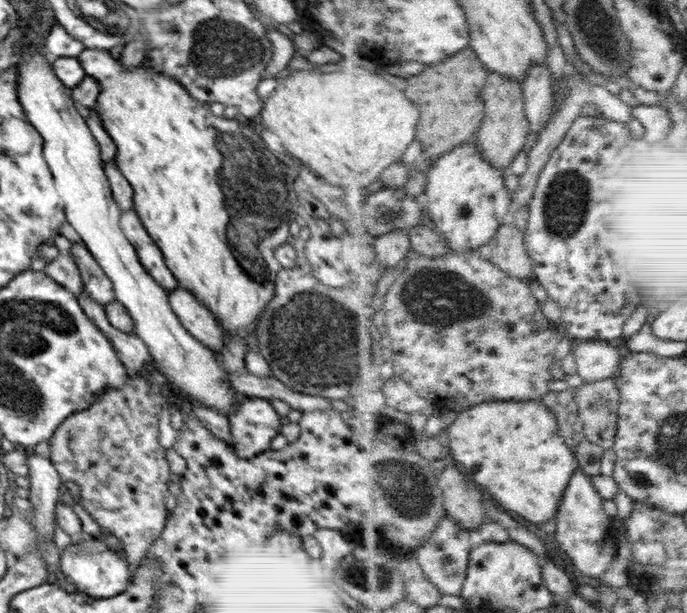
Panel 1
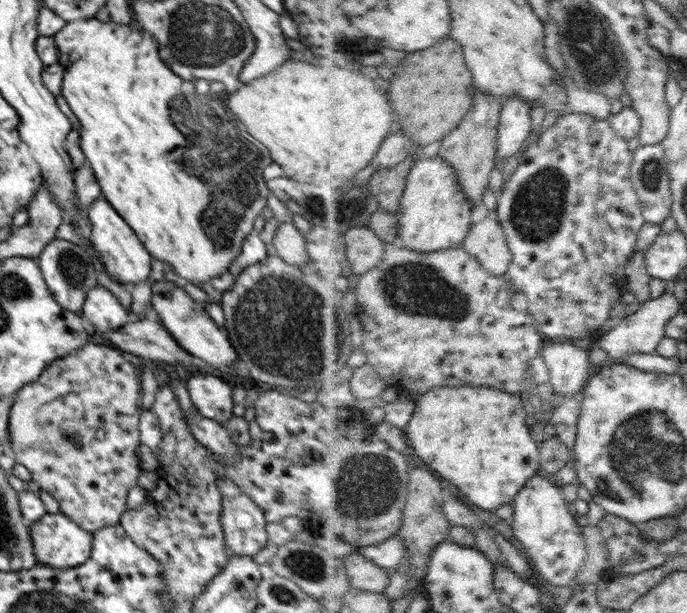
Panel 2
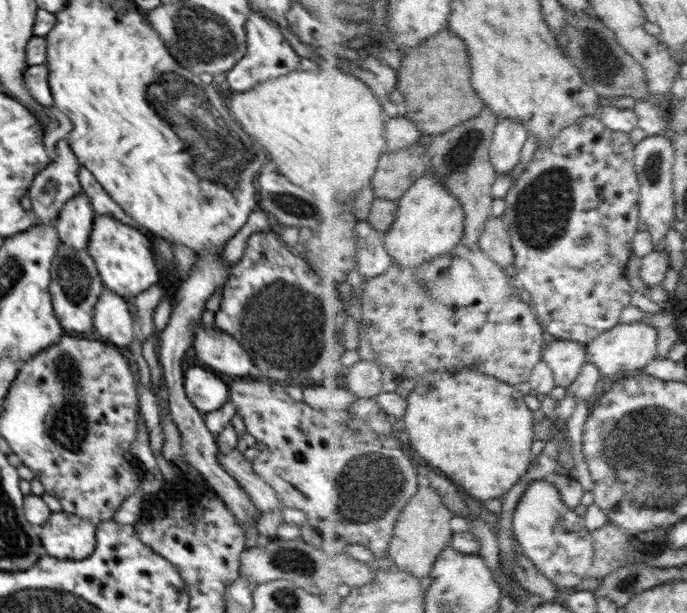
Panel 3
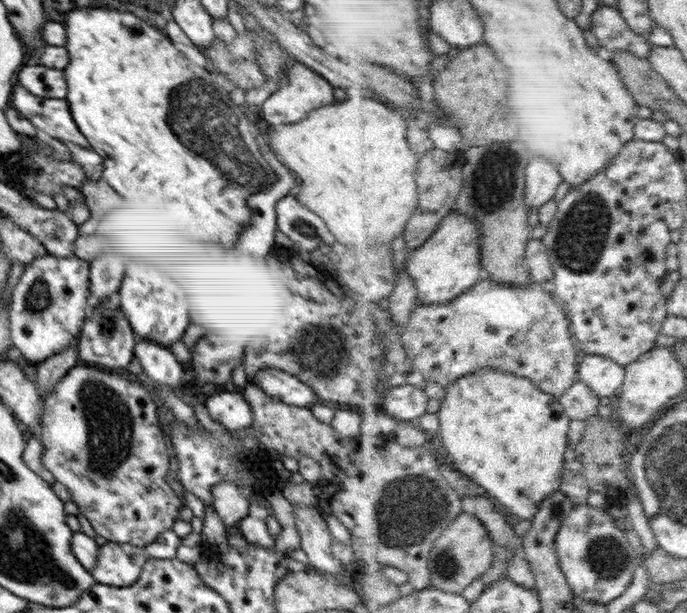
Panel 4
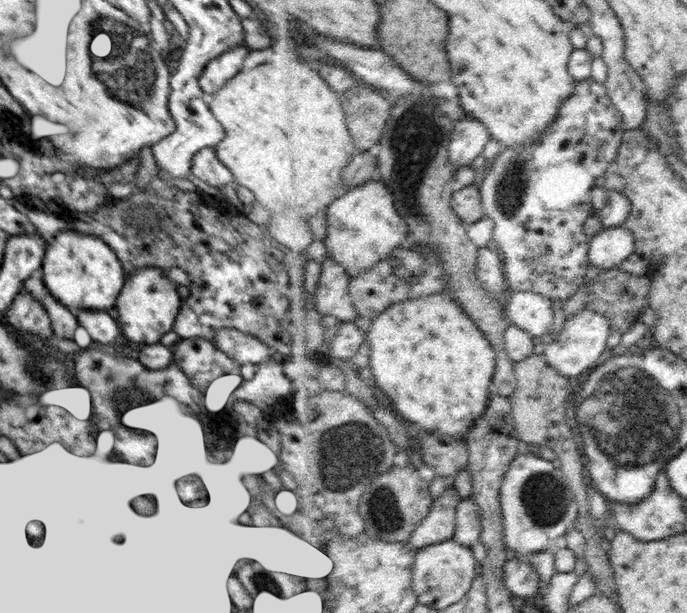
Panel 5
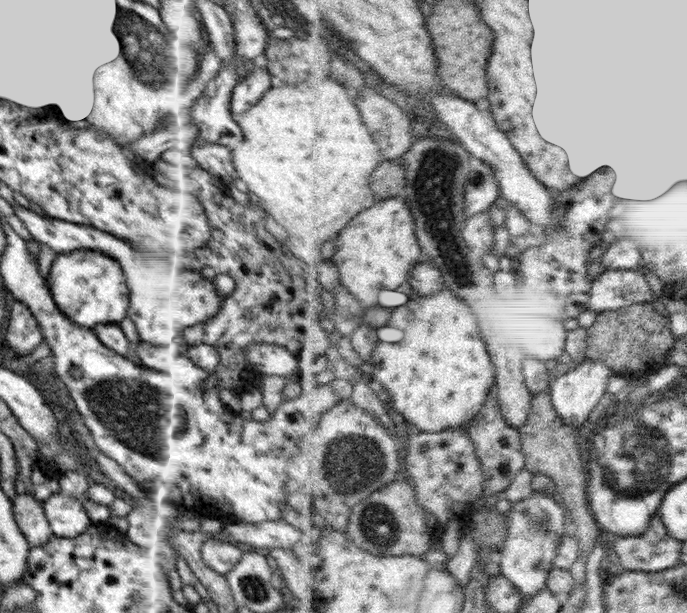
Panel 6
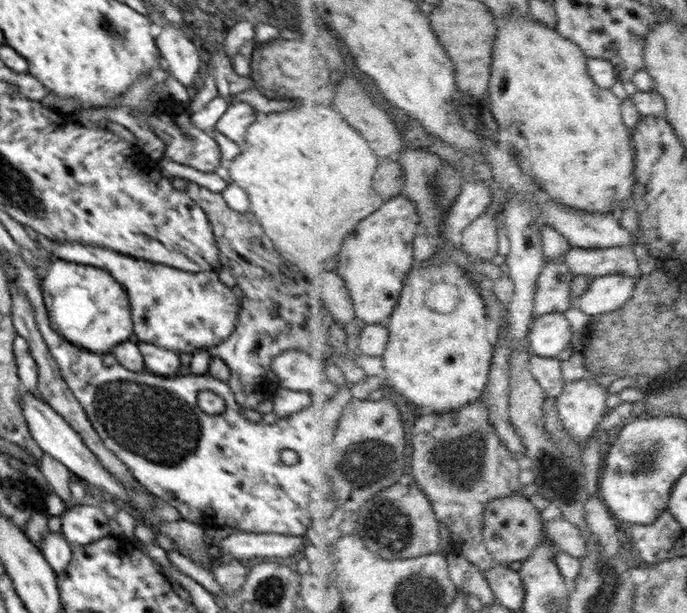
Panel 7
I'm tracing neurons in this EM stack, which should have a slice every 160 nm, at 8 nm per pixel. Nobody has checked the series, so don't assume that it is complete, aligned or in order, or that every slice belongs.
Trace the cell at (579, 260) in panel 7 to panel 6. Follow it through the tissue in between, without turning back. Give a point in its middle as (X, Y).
(625, 255)

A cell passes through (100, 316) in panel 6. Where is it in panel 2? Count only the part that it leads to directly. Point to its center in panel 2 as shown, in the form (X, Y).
(122, 253)

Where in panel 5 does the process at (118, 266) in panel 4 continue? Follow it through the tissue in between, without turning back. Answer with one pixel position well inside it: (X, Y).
(23, 256)

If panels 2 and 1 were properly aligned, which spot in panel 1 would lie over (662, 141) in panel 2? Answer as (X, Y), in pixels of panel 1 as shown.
(686, 136)

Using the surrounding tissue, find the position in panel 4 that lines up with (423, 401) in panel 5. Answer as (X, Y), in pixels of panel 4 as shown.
(489, 455)

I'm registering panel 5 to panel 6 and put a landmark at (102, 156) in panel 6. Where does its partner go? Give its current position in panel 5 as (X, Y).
(78, 154)

